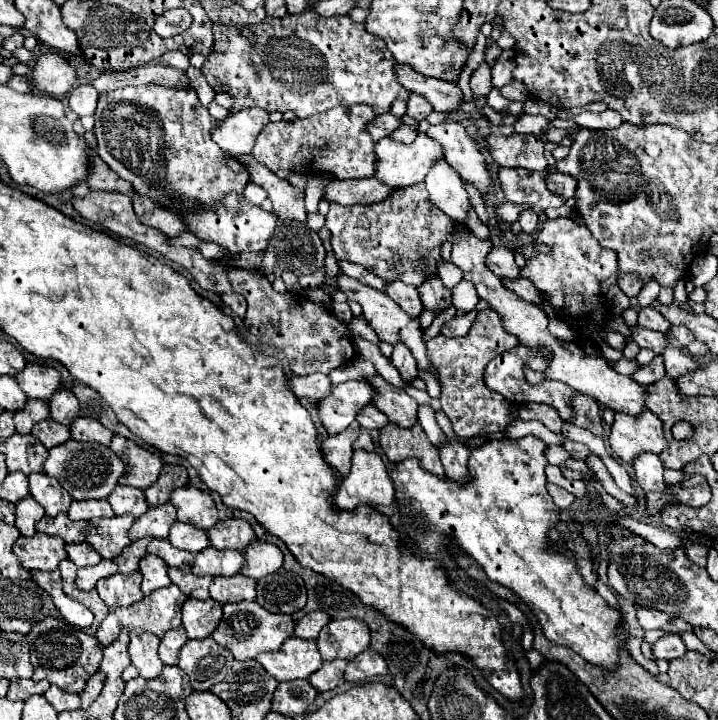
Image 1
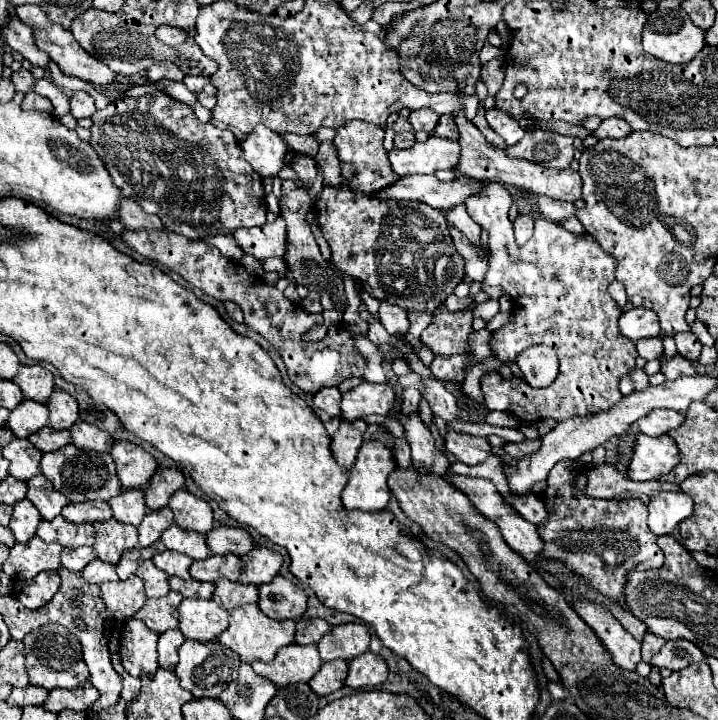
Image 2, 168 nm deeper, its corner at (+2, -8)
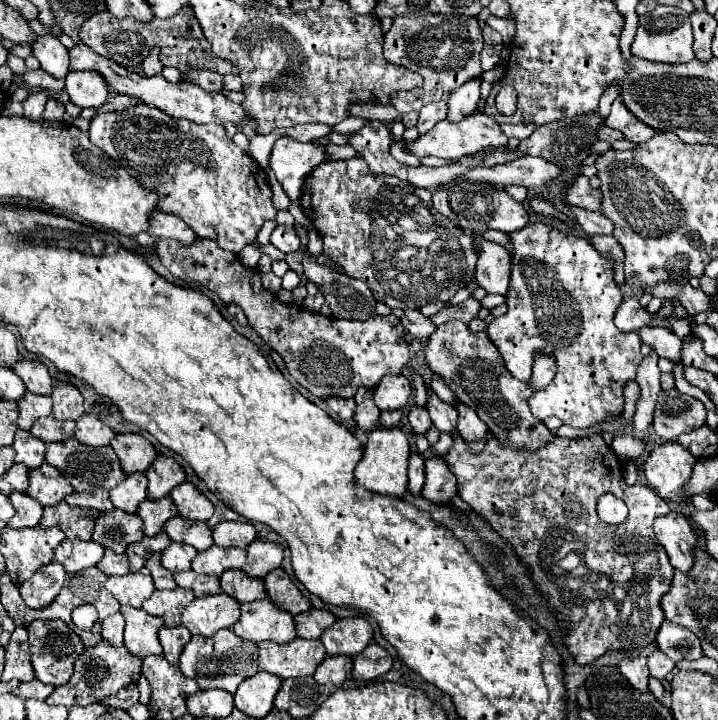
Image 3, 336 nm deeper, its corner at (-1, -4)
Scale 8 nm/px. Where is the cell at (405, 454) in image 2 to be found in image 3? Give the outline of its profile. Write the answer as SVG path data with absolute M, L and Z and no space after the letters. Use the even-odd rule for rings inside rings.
M412 452L410 460L408 460L408 490L412 494L422 492L422 480L424 480L422 464L424 464L424 458L418 452Z

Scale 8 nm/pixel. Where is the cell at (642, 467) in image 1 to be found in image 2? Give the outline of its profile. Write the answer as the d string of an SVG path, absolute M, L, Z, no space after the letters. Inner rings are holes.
M661 492L651 498L649 506L649 526L655 536L671 534L679 522L691 516L693 500L683 492Z

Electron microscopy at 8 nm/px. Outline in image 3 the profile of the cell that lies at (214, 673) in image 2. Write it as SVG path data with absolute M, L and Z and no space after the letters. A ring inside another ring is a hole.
M224 628L224 630L218 630L210 638L192 636L180 654L178 666L184 676L198 682L200 690L222 688L234 694L242 680L258 672L258 648L256 644L250 644L250 640L238 640L238 636L234 636L232 630Z

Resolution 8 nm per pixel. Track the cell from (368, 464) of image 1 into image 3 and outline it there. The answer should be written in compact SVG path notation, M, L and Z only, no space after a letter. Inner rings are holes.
M376 428L368 434L368 440L364 444L364 456L360 464L356 466L356 486L362 486L376 494L396 496L402 498L408 486L406 468L408 468L408 456L410 456L410 444L406 434L400 428Z

